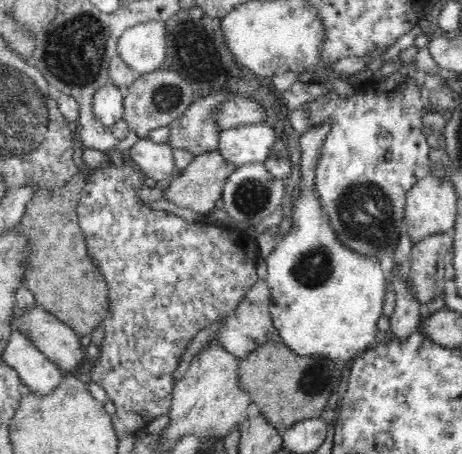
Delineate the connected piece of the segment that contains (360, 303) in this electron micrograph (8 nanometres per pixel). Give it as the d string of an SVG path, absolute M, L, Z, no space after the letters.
M323 123L309 129L301 135L301 195L293 202L292 225L289 232L275 244L271 255L266 259L268 264L266 284L271 290L270 316L273 327L280 334L282 343L286 343L294 353L309 357L324 357L330 361L344 364L353 356L374 346L374 338L378 332L378 320L383 315L387 275L381 269L381 263L376 258L365 258L364 255L348 249L334 233L326 211L320 208L320 197L314 189L314 172L321 155L322 145L330 133L332 123Z

